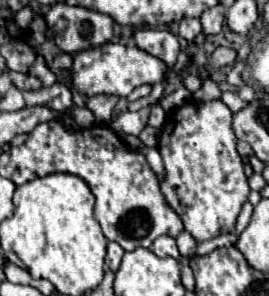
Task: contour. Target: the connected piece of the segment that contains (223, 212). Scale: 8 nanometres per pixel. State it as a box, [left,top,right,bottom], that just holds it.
[158,100,250,242]

